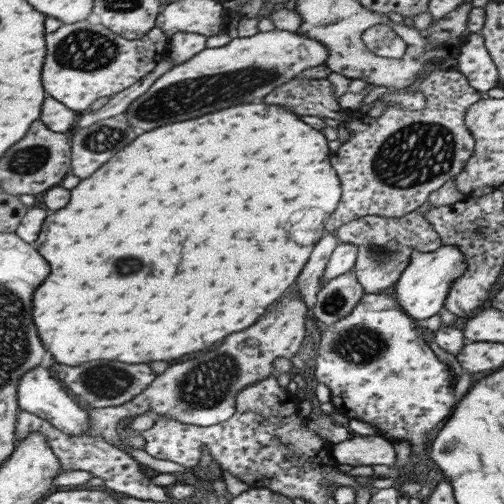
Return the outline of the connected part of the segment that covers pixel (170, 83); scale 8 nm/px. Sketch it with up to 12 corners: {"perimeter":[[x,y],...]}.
{"perimeter":[[275,29],[206,47],[127,106],[142,134],[266,94],[327,48]]}

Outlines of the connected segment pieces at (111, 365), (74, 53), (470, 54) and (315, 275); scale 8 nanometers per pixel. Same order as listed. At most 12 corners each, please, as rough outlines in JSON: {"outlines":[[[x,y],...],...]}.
{"outlines":[[[54,364],[91,408],[120,406],[155,379],[150,364]],[[87,19],[46,34],[44,90],[86,112],[168,54]],[[470,33],[457,56],[479,92],[499,84],[481,33]],[[336,234],[314,246],[295,288],[308,308],[317,302],[326,264],[338,245]]]}

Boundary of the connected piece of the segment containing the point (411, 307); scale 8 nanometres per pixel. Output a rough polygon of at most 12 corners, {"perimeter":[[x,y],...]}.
{"perimeter":[[454,246],[413,253],[394,298],[423,323],[468,264]]}

